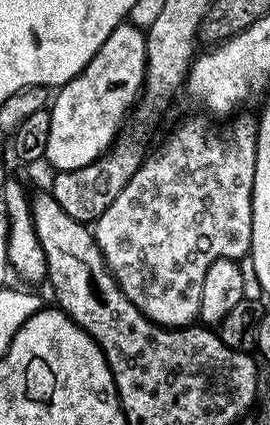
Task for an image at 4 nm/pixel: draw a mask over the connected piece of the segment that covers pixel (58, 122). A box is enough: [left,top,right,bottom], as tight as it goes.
[43,24,146,171]

